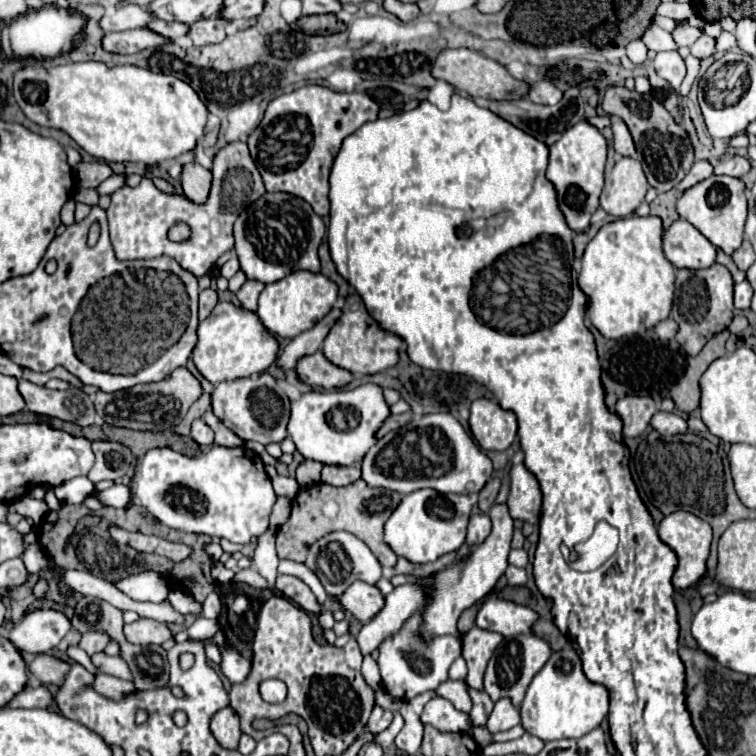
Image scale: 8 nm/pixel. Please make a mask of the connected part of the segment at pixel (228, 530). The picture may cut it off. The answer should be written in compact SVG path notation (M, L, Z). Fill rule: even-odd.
M200 446L200 453L196 458L184 456L174 452L172 448L154 448L150 450L136 474L136 500L162 524L172 530L192 532L192 534L206 534L216 538L226 538L236 544L248 544L252 536L260 536L268 530L268 516L276 502L276 494L272 482L264 470L264 464L258 454L240 446L240 448L226 448L226 446Z

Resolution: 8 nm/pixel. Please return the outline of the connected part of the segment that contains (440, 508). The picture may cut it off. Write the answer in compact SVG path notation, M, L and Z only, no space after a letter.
M416 490L412 494L406 494L400 502L400 506L392 512L388 522L384 524L384 542L402 558L414 564L434 562L444 554L450 554L458 550L466 540L466 524L470 518L470 500L464 494L440 494L436 490Z

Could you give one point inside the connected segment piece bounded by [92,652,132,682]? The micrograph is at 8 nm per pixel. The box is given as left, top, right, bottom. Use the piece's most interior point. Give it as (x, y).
(114, 665)

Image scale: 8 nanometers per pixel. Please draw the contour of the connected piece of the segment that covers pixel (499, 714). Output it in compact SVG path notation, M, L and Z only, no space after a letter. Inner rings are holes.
M500 698L494 704L494 712L488 718L488 732L496 734L520 724L520 710L508 698Z

